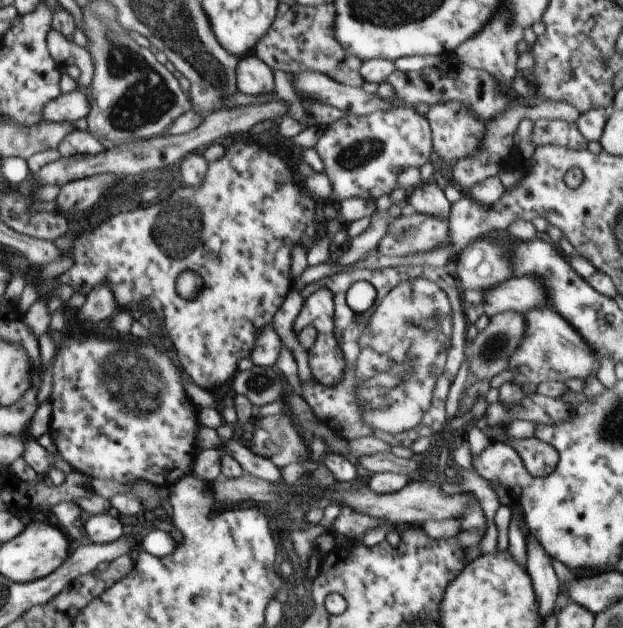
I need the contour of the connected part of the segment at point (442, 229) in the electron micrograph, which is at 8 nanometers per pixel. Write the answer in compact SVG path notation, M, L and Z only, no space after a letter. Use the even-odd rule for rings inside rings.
M407 209L400 216L389 218L387 234L379 241L377 249L382 255L403 258L411 254L433 253L449 242L448 220Z

